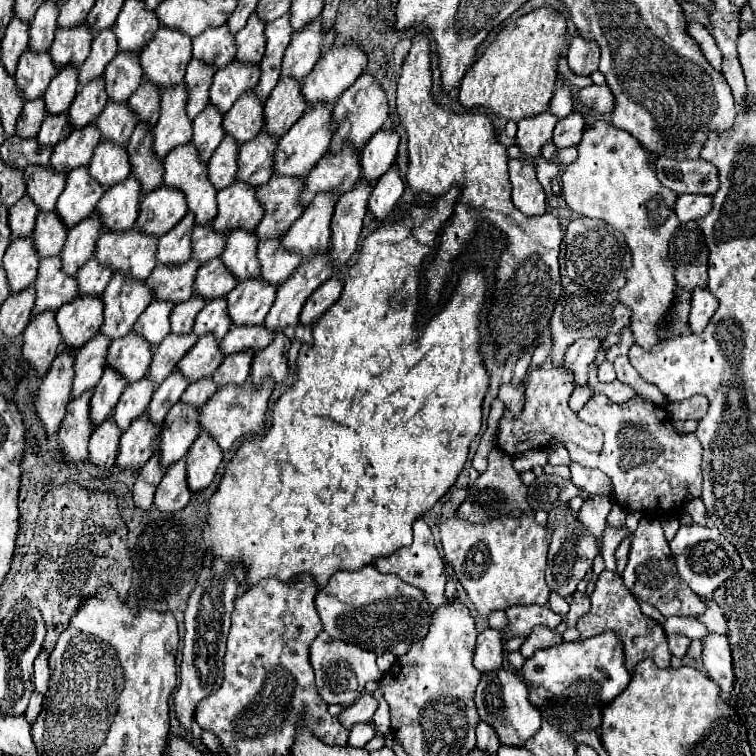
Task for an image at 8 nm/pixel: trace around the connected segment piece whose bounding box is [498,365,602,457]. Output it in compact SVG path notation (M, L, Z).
M560 365L552 369L534 369L528 375L528 389L526 389L526 405L518 417L504 413L500 419L498 429L498 445L510 457L520 455L528 449L542 449L550 443L552 437L560 439L562 443L572 441L586 451L602 451L602 431L598 427L590 427L576 419L576 413L568 407L568 397L572 395L574 385L570 373Z

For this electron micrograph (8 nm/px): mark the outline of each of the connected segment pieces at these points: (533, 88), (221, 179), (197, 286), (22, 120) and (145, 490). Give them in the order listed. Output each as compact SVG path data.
M540 7L506 25L464 75L458 97L460 105L464 109L484 107L508 121L520 121L548 111L556 87L556 59L564 45L564 33L566 19L550 7Z
M224 137L208 161L208 179L216 191L234 183L236 157L238 157L238 145L234 143L232 137Z
M212 259L200 265L194 279L194 295L204 297L206 301L226 297L230 289L236 287L236 279L226 271L220 259Z
M42 99L24 103L24 109L22 109L22 113L18 117L18 123L16 123L16 135L34 139L38 135L38 129L42 125L44 117L46 117L46 111L44 111L44 101Z
M154 455L140 471L136 483L134 483L134 505L138 509L150 511L152 507L152 497L156 493L156 487L162 479L162 469L158 467L158 455Z

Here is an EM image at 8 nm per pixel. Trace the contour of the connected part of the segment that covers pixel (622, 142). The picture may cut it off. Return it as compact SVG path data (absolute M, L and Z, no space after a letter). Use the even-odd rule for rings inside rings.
M602 119L584 131L584 137L578 145L578 159L564 169L562 191L572 211L584 217L598 217L626 237L626 245L632 253L632 267L626 271L626 285L618 291L618 301L632 311L630 331L634 335L634 343L640 345L644 351L650 351L654 345L662 343L658 331L662 327L662 321L666 319L670 305L674 303L674 293L678 289L678 283L672 275L674 265L668 257L668 241L680 225L674 213L674 201L678 199L678 193L670 193L670 189L666 189L658 181L654 173L654 157L644 149L642 143L638 143L630 133L620 131Z

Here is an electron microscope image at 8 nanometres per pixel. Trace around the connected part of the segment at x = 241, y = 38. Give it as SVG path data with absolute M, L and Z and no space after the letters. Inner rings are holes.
M256 13L250 15L246 27L236 33L236 55L234 61L242 61L248 65L258 65L264 49L266 49L266 39L264 39L264 27L262 21L256 17Z

